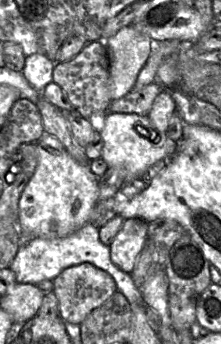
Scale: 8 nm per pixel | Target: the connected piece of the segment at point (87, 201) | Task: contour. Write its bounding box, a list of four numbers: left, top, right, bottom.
[18,132,98,238]

